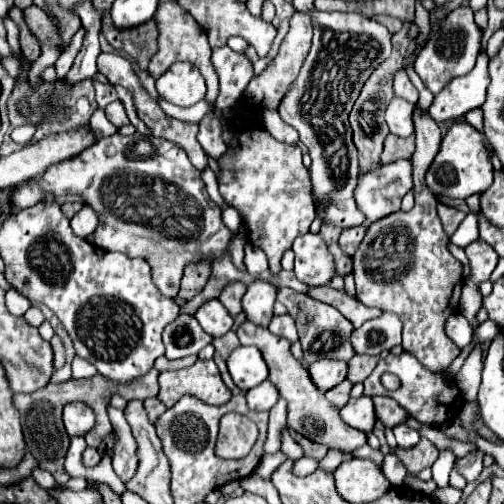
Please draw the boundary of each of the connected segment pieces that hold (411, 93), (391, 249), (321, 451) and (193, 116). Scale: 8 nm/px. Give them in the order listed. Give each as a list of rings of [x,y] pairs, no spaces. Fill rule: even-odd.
[[[399,70],[399,74],[395,74],[393,88],[395,88],[395,96],[401,96],[401,98],[405,98],[411,104],[415,104],[419,100],[419,94],[417,94],[415,86],[411,84],[411,80],[409,80],[405,70]]]
[[[415,110],[413,120],[417,136],[417,148],[411,158],[415,206],[409,212],[399,210],[369,226],[363,246],[353,254],[355,298],[365,306],[395,312],[403,322],[403,350],[415,354],[431,372],[445,372],[461,352],[445,334],[445,320],[459,308],[463,264],[447,248],[449,236],[435,210],[437,198],[425,184],[425,172],[441,146],[441,130],[427,112]]]
[[[289,430],[289,434],[305,448],[305,456],[311,456],[311,458],[317,458],[317,460],[321,460],[325,454],[327,454],[327,446],[323,446],[323,444],[317,444],[317,442],[311,442],[309,438],[305,438],[305,436],[301,436],[299,432],[295,432],[295,430]]]
[[[157,96],[157,104],[159,104],[159,108],[161,108],[165,114],[169,114],[171,118],[185,120],[185,122],[199,122],[199,120],[207,114],[207,110],[211,108],[211,106],[207,106],[207,102],[201,102],[201,104],[193,106],[193,108],[179,108],[179,106],[173,106],[171,102],[167,102],[167,100],[161,98],[161,96]]]

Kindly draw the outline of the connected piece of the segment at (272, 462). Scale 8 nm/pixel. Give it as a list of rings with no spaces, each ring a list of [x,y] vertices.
[[[281,450],[275,452],[275,454],[265,454],[263,460],[259,462],[259,466],[255,468],[255,474],[259,474],[259,476],[265,478],[265,480],[269,480],[271,474],[273,474],[273,470],[275,470],[279,464],[283,464],[285,460],[287,460],[287,456],[285,456]]]

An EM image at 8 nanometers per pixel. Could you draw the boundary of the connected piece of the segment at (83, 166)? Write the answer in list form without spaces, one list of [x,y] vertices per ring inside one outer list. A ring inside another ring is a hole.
[[[115,134],[115,136],[109,136],[109,138],[101,138],[95,146],[87,148],[83,154],[75,156],[73,160],[59,162],[59,164],[51,166],[49,170],[45,170],[45,174],[39,174],[39,176],[31,178],[27,184],[17,186],[17,190],[11,194],[11,206],[13,206],[15,210],[23,210],[23,208],[35,206],[37,202],[43,202],[43,200],[49,198],[49,196],[65,196],[65,194],[81,194],[81,196],[85,198],[85,204],[89,204],[91,208],[95,208],[95,212],[97,212],[97,216],[99,216],[99,226],[97,226],[97,230],[95,230],[95,246],[99,246],[99,248],[103,248],[103,250],[109,250],[109,252],[123,252],[123,254],[127,254],[127,256],[141,256],[141,258],[145,258],[145,260],[151,264],[155,286],[159,288],[161,294],[165,294],[165,296],[169,296],[169,298],[175,298],[175,296],[177,296],[177,292],[179,292],[179,280],[181,280],[181,276],[183,276],[183,268],[187,266],[187,262],[197,262],[197,260],[201,260],[203,256],[205,256],[205,258],[219,258],[219,256],[225,252],[225,246],[227,246],[229,240],[231,240],[231,230],[229,230],[229,228],[223,224],[223,220],[221,220],[221,208],[209,198],[209,194],[207,194],[207,190],[205,190],[205,182],[201,180],[199,170],[195,170],[195,166],[189,162],[189,158],[187,158],[187,154],[185,154],[185,150],[183,150],[181,146],[177,146],[177,144],[169,142],[169,140],[163,140],[163,138],[141,136],[141,134],[133,134],[133,136]],[[189,236],[191,236],[191,240],[197,240],[197,244],[199,244],[197,250],[193,250],[193,252],[187,252],[187,250],[185,250]]]

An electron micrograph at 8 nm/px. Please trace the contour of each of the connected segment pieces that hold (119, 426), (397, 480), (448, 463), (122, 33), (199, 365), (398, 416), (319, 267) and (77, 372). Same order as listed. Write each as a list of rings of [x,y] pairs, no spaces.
[[[109,404],[107,412],[109,412],[109,420],[117,432],[117,438],[119,438],[117,446],[113,450],[113,468],[115,468],[117,476],[123,482],[127,482],[137,472],[137,462],[139,462],[137,460],[137,444],[135,444],[135,438],[131,436],[131,428],[125,420],[123,410],[117,410]]]
[[[387,454],[385,456],[385,460],[383,460],[383,472],[385,472],[387,480],[393,486],[403,486],[403,480],[407,476],[407,470],[405,470],[405,466],[401,464],[401,460],[395,454]]]
[[[441,450],[437,462],[433,464],[433,480],[437,482],[439,488],[449,484],[449,472],[455,466],[455,454],[451,450]]]
[[[105,12],[103,16],[103,34],[113,48],[123,52],[125,56],[133,58],[139,68],[147,68],[151,56],[157,52],[157,24],[149,20],[135,28],[117,28],[111,20],[111,14]]]
[[[197,360],[193,366],[189,368],[183,368],[183,370],[173,370],[173,372],[161,372],[159,374],[159,394],[157,398],[167,406],[171,408],[183,394],[191,394],[191,396],[197,396],[201,402],[205,404],[211,404],[211,406],[221,406],[221,404],[227,404],[231,400],[231,390],[225,386],[225,382],[221,380],[221,374],[219,374],[219,368],[213,360]]]
[[[373,396],[373,402],[375,402],[377,418],[387,428],[393,428],[397,424],[403,424],[409,418],[407,412],[393,398],[389,398],[389,396]]]
[[[303,234],[293,244],[295,276],[307,286],[327,286],[335,276],[335,260],[321,234]]]
[[[73,358],[73,378],[91,378],[97,374],[97,368],[93,364],[89,364],[83,358]]]

